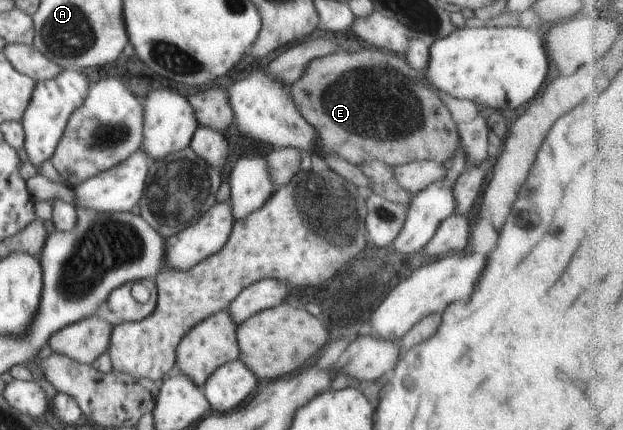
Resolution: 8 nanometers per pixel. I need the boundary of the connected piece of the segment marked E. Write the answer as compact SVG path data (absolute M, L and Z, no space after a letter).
M371 48L363 49L361 52L350 53L347 50L341 50L332 55L324 56L312 60L306 72L302 77L289 86L290 93L293 100L300 110L300 113L313 125L313 128L319 135L318 145L320 149L325 153L333 153L345 159L348 163L359 164L368 162L382 162L384 165L390 167L403 166L406 163L412 162L434 162L434 163L451 163L452 157L456 151L460 150L460 134L458 125L453 120L451 112L447 108L447 96L445 93L441 93L440 90L435 89L424 80L424 70L417 70L410 66L405 60L405 57L399 59L389 52L380 51Z

